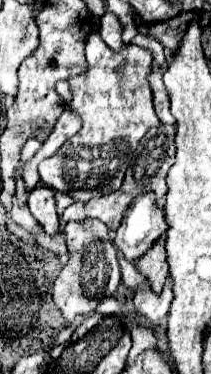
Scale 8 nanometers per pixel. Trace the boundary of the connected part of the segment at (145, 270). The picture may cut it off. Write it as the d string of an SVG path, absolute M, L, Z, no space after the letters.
M161 235L153 247L135 261L135 269L145 275L151 289L155 293L161 293L167 275L169 275L169 263L167 263L167 251L165 251L165 235Z

